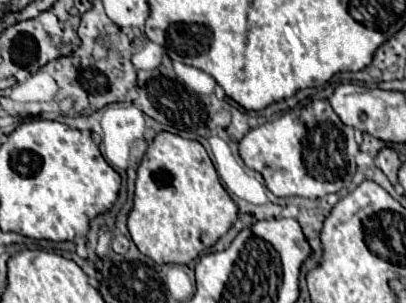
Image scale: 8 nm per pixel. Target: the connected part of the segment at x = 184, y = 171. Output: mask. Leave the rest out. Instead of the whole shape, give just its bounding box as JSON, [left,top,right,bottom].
[128,131,238,265]

